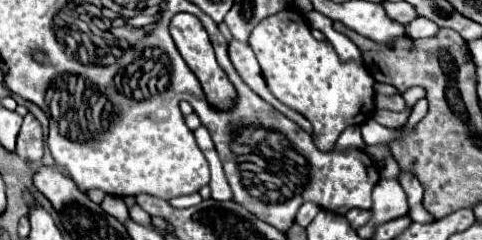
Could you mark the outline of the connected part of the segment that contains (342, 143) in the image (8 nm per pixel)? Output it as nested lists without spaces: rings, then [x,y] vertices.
[[[358,125],[347,127],[340,134],[335,144],[334,151],[342,151],[342,149],[348,149],[348,147],[354,147],[354,149],[364,149],[364,147],[366,147]]]

